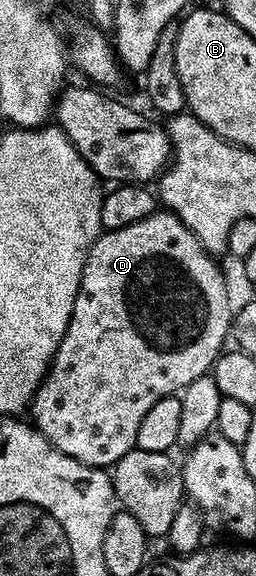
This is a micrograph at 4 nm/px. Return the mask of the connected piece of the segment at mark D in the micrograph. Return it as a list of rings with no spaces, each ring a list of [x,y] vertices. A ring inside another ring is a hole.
[[[164,208],[157,209],[156,213],[148,216],[146,220],[138,220],[126,228],[104,230],[101,233],[88,253],[70,324],[58,344],[56,355],[52,357],[48,374],[30,403],[30,415],[32,414],[33,418],[31,421],[36,429],[46,436],[46,440],[54,444],[54,448],[87,466],[111,468],[118,460],[122,460],[122,456],[126,456],[126,452],[136,449],[142,418],[146,416],[146,412],[150,412],[150,408],[154,408],[154,404],[158,404],[158,400],[179,395],[192,381],[211,371],[216,359],[225,349],[224,341],[227,338],[229,341],[230,331],[234,326],[234,305],[232,306],[231,300],[228,299],[228,286],[224,283],[224,274],[216,262],[219,261],[208,253],[208,249],[194,236],[194,232],[190,232],[190,228],[186,228],[186,224],[182,224],[176,214]]]

